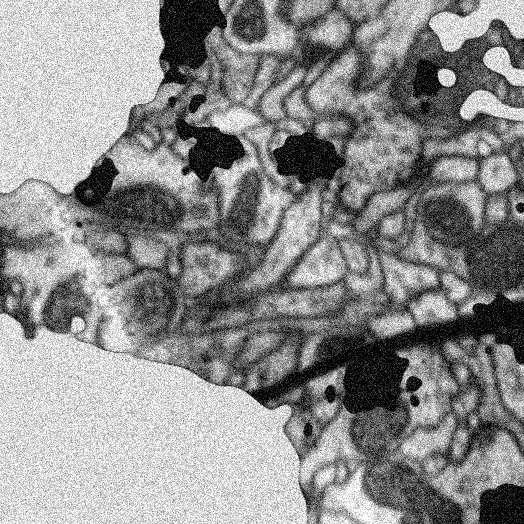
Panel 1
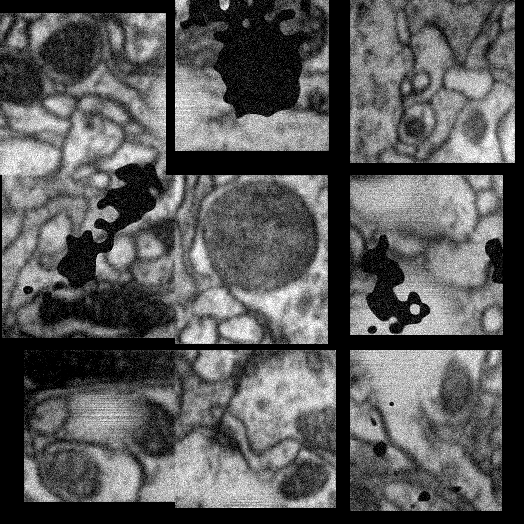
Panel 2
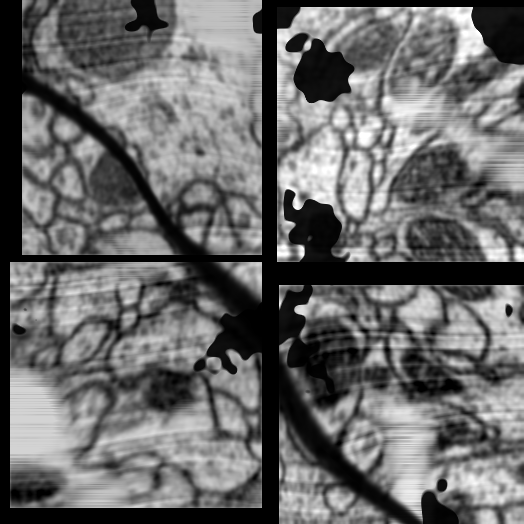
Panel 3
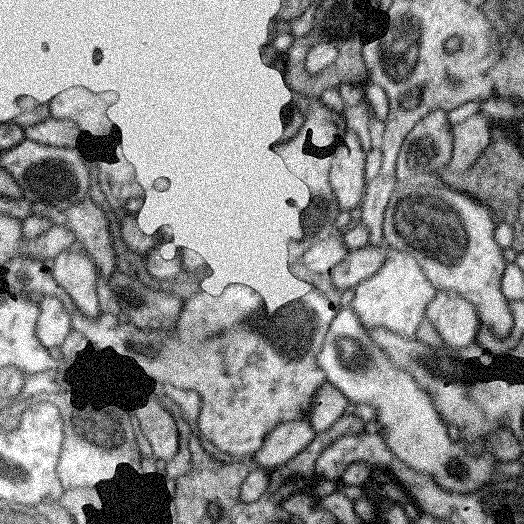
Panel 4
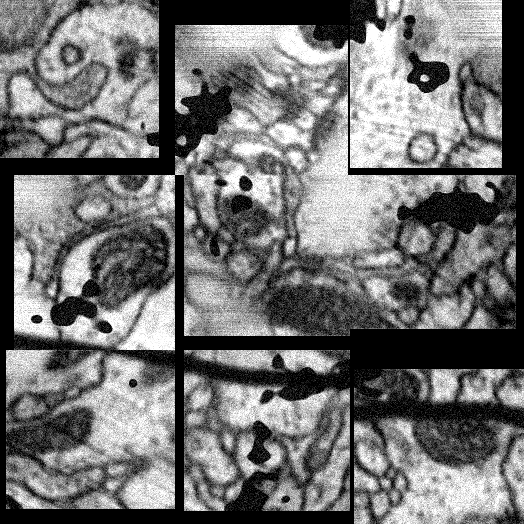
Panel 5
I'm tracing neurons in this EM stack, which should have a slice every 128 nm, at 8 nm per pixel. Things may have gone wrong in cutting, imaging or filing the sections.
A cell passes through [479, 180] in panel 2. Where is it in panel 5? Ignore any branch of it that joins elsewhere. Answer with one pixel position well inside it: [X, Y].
[133, 415]

